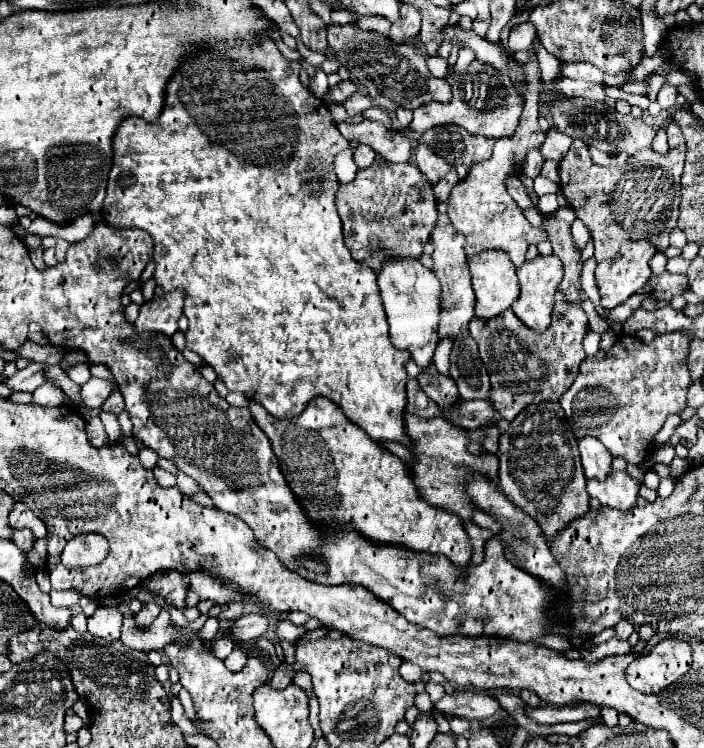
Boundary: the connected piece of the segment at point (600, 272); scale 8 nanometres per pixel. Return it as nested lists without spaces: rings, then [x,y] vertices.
[[[649,240],[627,242],[621,246],[619,256],[609,264],[599,262],[595,268],[595,280],[601,296],[601,306],[613,310],[633,296],[651,278],[649,260],[657,250]]]

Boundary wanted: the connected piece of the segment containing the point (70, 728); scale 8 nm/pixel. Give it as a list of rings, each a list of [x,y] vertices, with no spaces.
[[[67,710],[65,714],[65,732],[77,732],[83,728],[83,720],[75,714],[75,710]]]

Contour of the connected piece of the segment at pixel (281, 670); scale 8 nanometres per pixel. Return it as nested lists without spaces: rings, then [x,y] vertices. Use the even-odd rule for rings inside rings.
[[[281,664],[277,670],[275,670],[275,674],[273,674],[273,678],[271,678],[271,686],[273,688],[285,688],[285,686],[289,686],[291,682],[293,682],[293,678],[295,678],[295,668],[291,668],[291,666],[287,666],[287,664]]]

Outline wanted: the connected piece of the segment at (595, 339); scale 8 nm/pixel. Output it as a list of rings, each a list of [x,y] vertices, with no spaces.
[[[587,332],[587,334],[585,334],[583,348],[585,348],[587,356],[591,356],[591,354],[597,354],[597,352],[599,352],[599,342],[601,342],[601,336],[599,336],[599,334],[595,334],[595,332]]]

